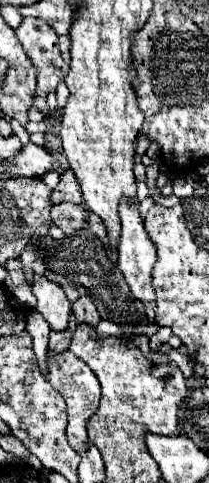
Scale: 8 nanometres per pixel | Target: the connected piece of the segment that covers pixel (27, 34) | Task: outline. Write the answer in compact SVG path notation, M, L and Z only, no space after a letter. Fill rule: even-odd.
M32 17L22 19L20 27L16 29L16 35L18 35L18 39L20 39L24 51L28 53L28 59L32 61L32 65L34 65L34 69L36 69L36 73L38 73L38 77L36 77L36 81L38 81L38 83L36 83L36 95L34 95L34 99L32 99L32 105L34 105L38 111L42 111L44 117L52 117L52 111L48 109L46 97L48 97L48 93L52 93L52 91L58 87L58 83L62 83L62 81L66 79L68 69L70 69L70 65L64 63L62 53L60 53L60 49L58 49L58 35L56 35L56 31L54 31L46 21L32 19Z

